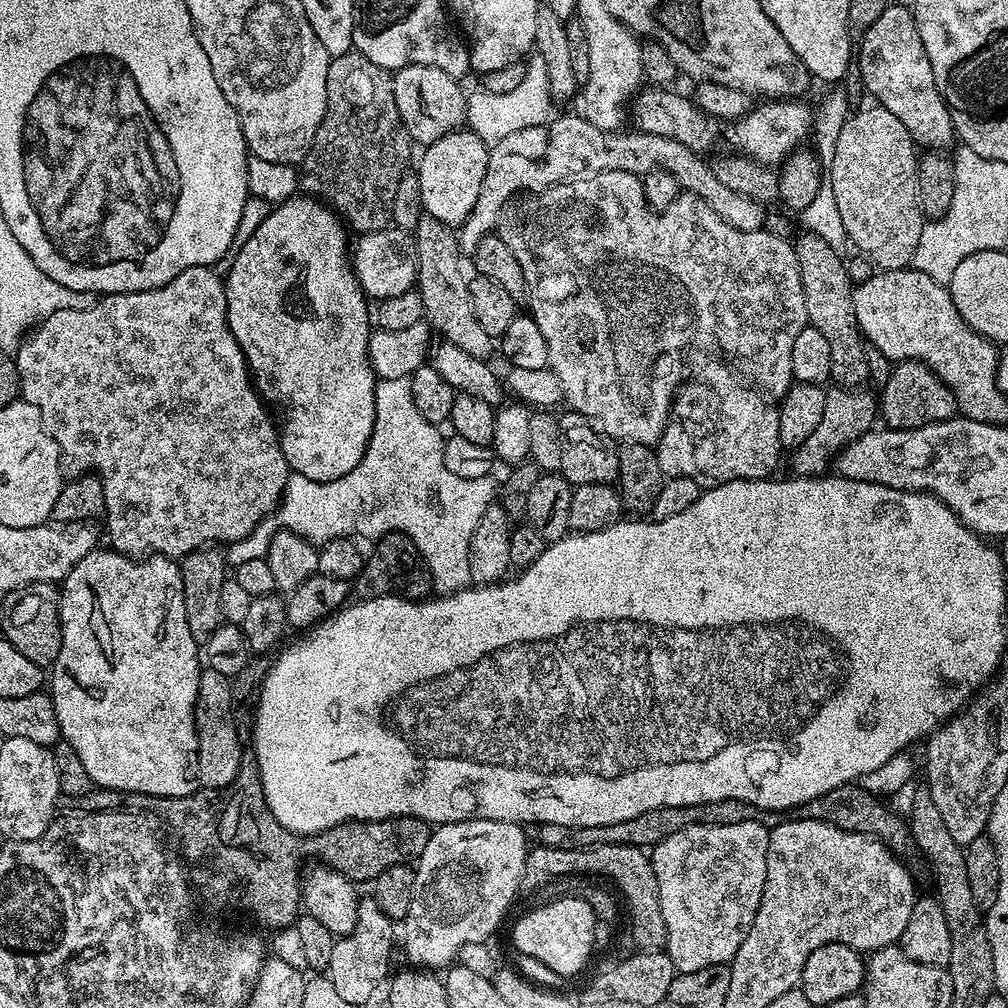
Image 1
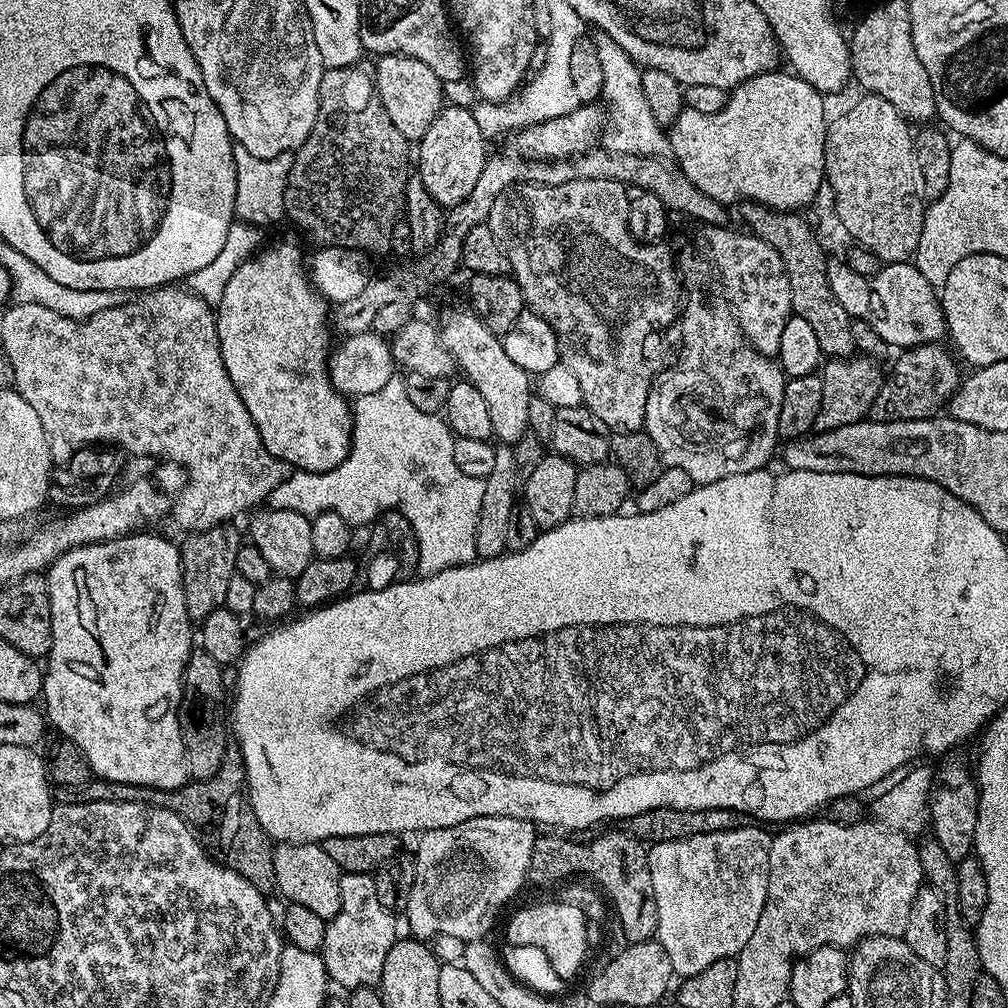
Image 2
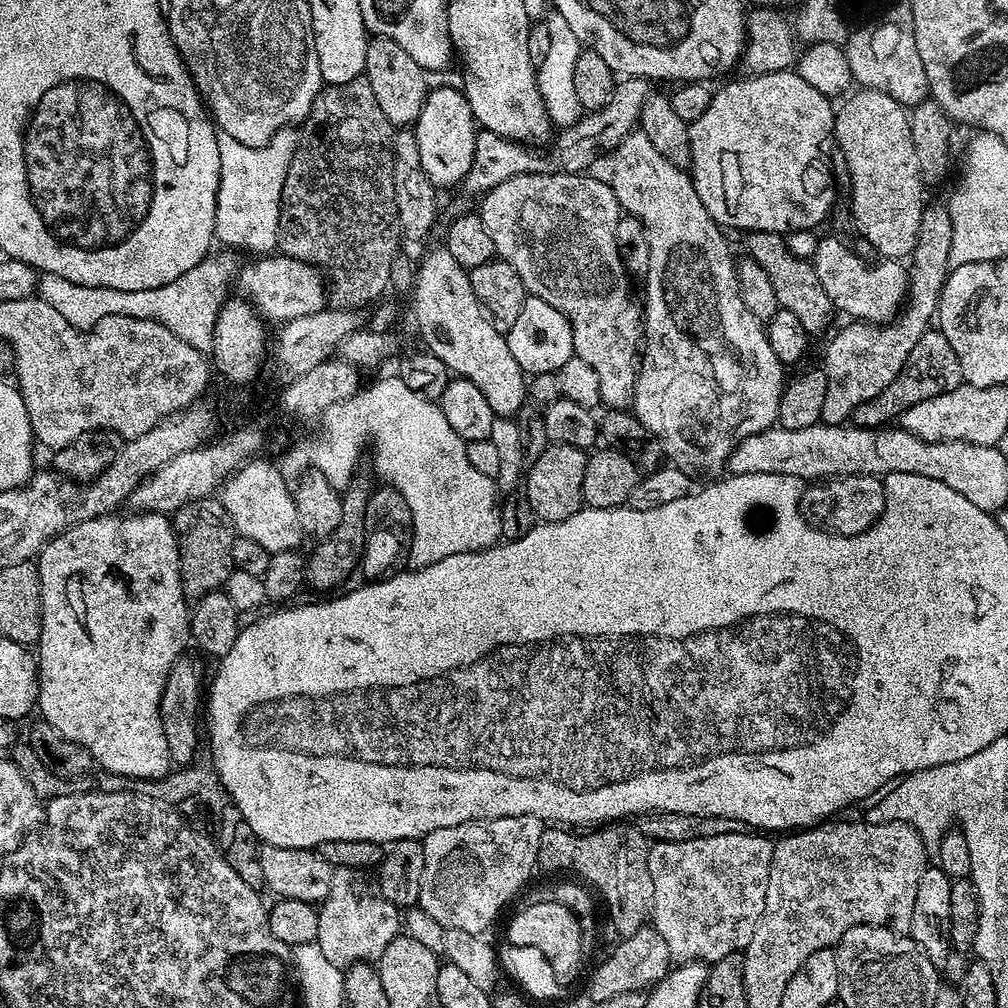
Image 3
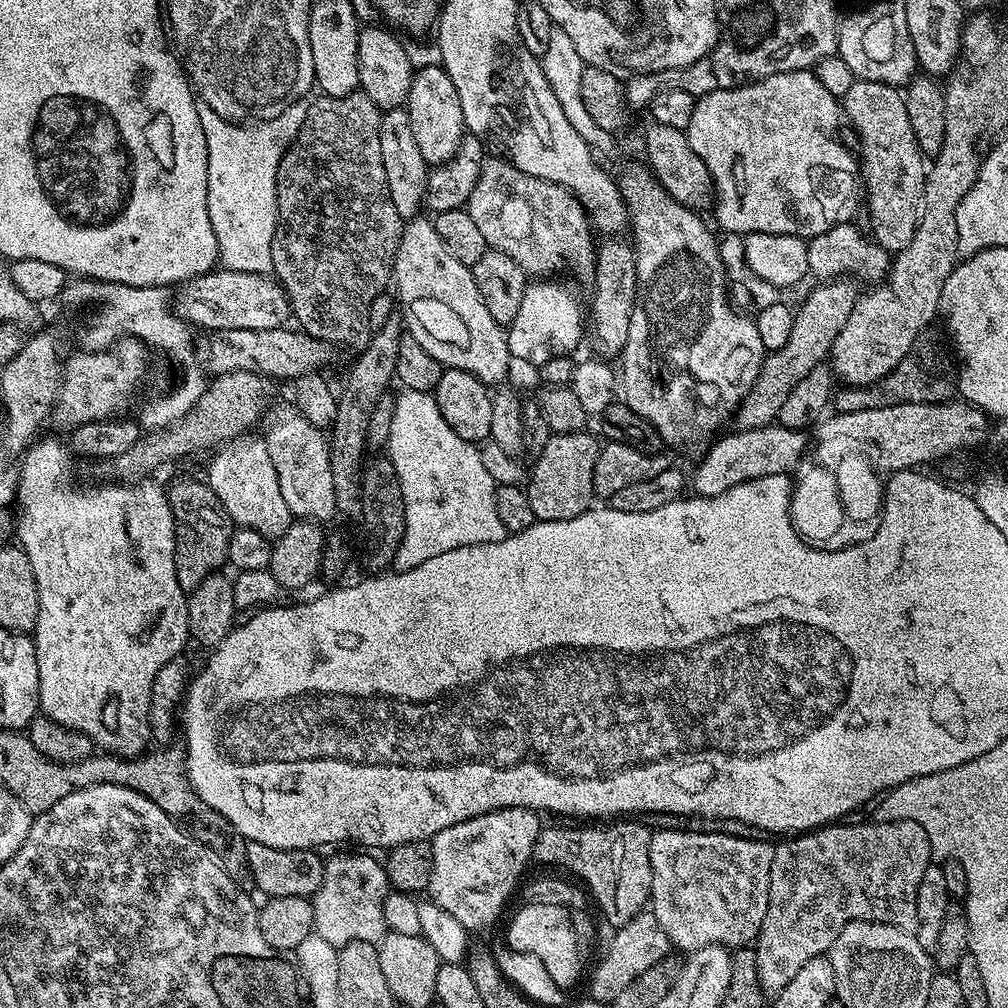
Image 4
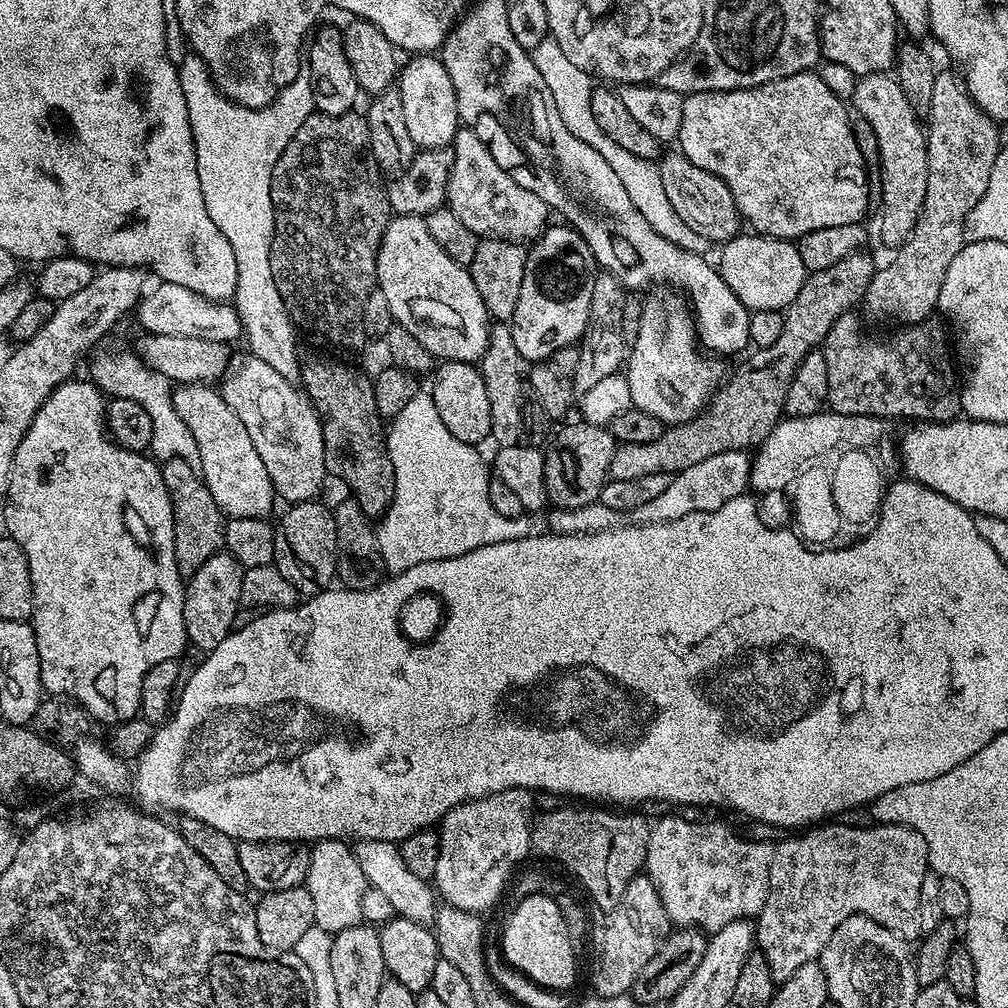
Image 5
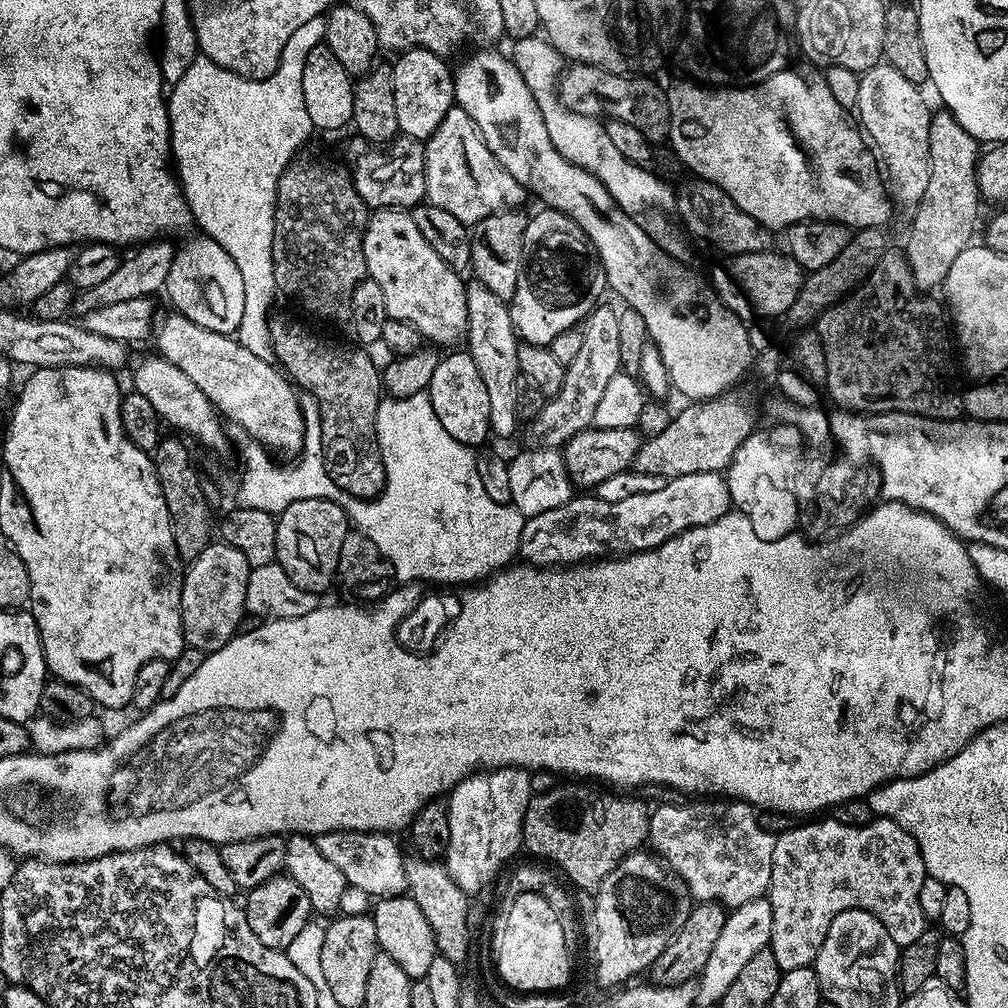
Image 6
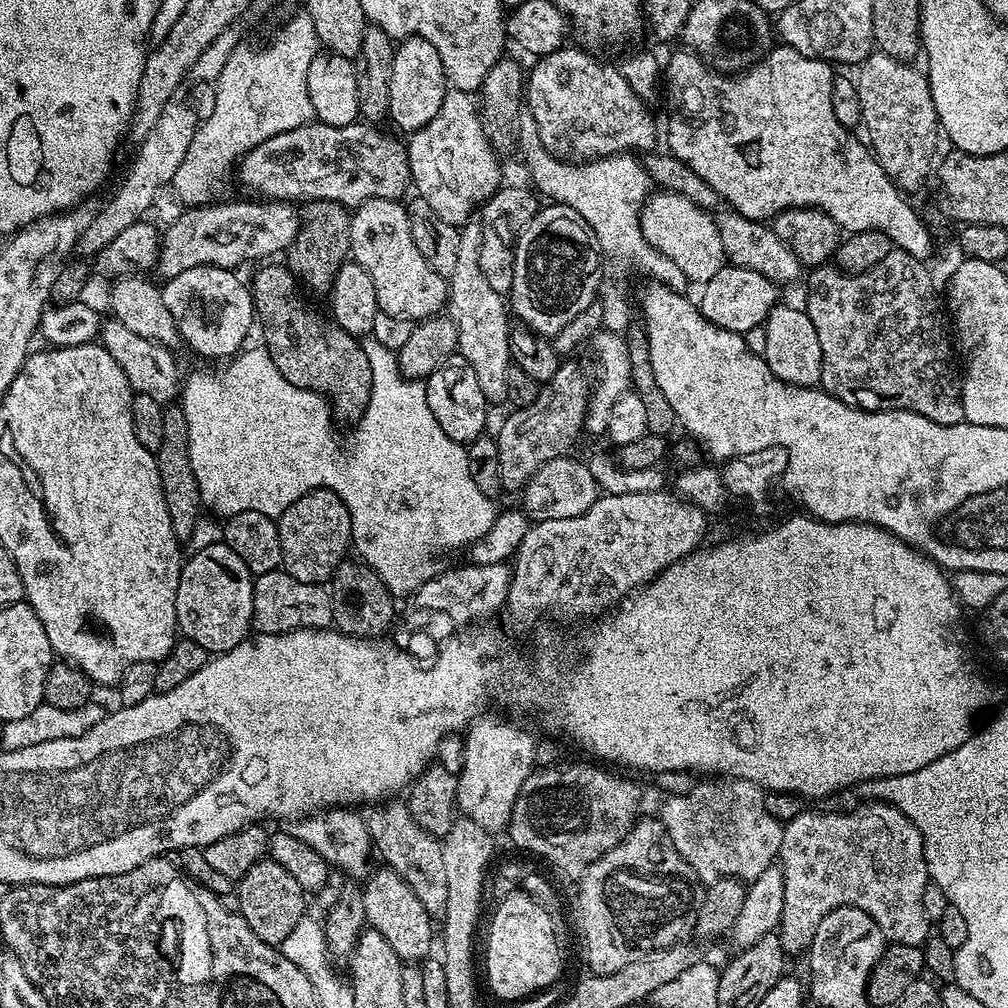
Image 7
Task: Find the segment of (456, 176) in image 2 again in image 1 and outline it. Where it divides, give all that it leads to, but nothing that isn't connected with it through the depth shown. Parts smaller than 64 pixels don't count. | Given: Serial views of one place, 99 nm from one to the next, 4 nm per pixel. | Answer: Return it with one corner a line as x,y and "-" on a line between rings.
457,130
438,138
438,142
427,145
420,156
418,165
419,182
422,186
422,206
427,215
438,218
438,222
449,226
459,226
474,210
474,204
478,202
478,194
482,191
482,178
486,178
486,166
488,165
489,145
483,144
478,134
471,130

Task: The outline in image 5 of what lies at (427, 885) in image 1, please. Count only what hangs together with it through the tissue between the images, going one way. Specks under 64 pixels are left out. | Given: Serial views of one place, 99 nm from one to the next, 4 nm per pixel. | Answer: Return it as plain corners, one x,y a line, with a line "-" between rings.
511,788
510,790
495,792
489,796
483,796
477,800
467,800
465,804
459,804
457,808
451,808
451,810
444,815
444,819
441,820
438,825
438,831
440,833
440,853
438,854
438,870
434,877
434,888
442,897
445,905
457,908
458,910
484,914
484,911
486,911
487,908
492,908
499,902
500,895
505,895
506,889
509,887
510,881
513,879
514,873
512,874
512,871
515,870
516,864
522,863
524,855
529,855
530,852
530,845
532,843
532,822
534,819
534,811
532,812
532,799
534,799
534,796
529,789

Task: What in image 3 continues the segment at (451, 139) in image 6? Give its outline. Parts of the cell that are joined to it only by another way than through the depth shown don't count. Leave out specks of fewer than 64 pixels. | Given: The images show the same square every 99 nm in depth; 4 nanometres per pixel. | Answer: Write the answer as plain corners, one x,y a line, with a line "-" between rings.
531,172
530,174
518,174
506,178
506,182
498,182
488,192
483,193
484,200
478,207
478,214
490,234
490,239
494,241
496,256
501,260
510,262
514,270
518,270
518,278
522,278
524,291
527,295
542,298
542,302
550,302
554,310
564,315
566,322
570,322
570,330
574,334
574,355
582,358
590,370
598,378
598,390
605,409
627,409
632,402
636,377
638,375
638,357
642,352
642,337
644,334
644,318
642,315
642,304
639,299
632,297
632,292
628,289
629,273
624,267
623,258
619,254
618,242
615,241
615,228
622,217
622,209
618,198
614,194
611,183
607,179
599,180
593,174
577,174
575,172

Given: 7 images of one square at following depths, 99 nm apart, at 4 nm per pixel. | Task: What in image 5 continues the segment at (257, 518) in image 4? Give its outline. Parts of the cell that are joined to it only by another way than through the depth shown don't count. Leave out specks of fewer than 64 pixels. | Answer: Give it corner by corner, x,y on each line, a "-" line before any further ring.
181,383
173,391
172,401
182,422
190,426
194,442
198,442
198,458
202,458
200,475
225,517
267,517
272,503
278,500
276,489
270,482
270,474
266,474
262,457
254,450
254,442
250,442
250,434
246,434
246,426
238,422
238,414
234,414
219,391
207,383

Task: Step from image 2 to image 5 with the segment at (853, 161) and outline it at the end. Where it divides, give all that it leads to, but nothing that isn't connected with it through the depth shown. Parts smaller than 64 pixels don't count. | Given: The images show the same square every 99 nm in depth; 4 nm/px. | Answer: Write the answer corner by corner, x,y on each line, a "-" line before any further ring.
875,72
859,77
850,104
872,127
876,152
880,155
880,240
899,246
914,230
926,198
928,141
925,125
910,102
906,102
906,94
902,94
902,86
892,74

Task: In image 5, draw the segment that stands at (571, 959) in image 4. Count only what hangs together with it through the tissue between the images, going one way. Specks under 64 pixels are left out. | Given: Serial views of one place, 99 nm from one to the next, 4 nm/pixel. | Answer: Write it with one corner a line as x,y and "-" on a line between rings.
540,892
522,898
512,909
504,930
499,933
503,959
545,990
568,990
576,980
578,948
571,942
558,900

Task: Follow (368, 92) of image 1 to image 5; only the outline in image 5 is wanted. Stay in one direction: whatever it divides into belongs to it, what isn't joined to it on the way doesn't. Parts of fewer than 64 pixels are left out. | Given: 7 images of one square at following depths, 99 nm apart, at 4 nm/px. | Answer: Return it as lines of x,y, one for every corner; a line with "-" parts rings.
313,111
311,116
298,126
298,134
290,138
286,150
274,162
274,170
270,178
270,198
274,206
274,234
272,235
272,245
270,246
270,274
274,274
274,286
278,286
278,294
282,294
282,302
286,306
288,316
292,319
297,329
313,332
316,336
321,336
324,340
329,340
332,344
337,344
340,348
360,348
364,343
369,343
369,336
364,332
364,307
366,298
377,287
376,282
376,259
378,250
382,242
382,234
386,230
390,219
390,209
388,207
388,194
385,185
380,185
381,169
378,167
376,159
372,157
372,152
368,149
368,122
363,115
359,116
359,111
343,112
337,116
331,116
325,112

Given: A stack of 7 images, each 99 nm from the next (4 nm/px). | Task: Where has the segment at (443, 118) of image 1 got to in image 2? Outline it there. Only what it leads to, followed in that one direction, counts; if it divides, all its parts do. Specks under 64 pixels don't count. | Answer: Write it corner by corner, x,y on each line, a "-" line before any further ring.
390,54
379,57
375,62
376,92
386,114
390,114
390,122
394,122
398,134
405,136
410,142
420,141
426,130
430,130
430,122
434,122
440,109
445,107
445,85
438,78
438,74
434,74
434,70
426,66
426,62
418,62
418,58

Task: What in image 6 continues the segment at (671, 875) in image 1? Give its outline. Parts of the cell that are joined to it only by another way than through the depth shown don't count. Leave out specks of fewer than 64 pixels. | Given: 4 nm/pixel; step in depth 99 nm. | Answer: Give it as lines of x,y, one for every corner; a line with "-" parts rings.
735,798
684,803
661,804
651,809
648,840
655,855
683,878
693,901
715,902
731,910
761,899
770,886
776,836
762,830
757,809

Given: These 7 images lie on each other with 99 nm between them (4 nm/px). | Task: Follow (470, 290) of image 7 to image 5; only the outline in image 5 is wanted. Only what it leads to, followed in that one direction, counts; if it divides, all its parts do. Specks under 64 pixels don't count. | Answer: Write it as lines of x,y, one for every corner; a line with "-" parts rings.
504,322
491,325
486,354
478,362
482,378
486,382
486,394
490,397
491,439
497,445
521,443
522,406
526,399
526,361
514,346
511,327

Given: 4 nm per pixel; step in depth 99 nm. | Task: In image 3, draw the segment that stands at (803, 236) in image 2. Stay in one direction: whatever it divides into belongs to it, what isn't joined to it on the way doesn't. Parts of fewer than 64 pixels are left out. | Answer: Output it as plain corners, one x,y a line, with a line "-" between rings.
750,232
747,233
746,240
747,255
756,260
762,270
766,270
770,286
774,286
777,305
790,310
790,314
795,314
798,322
806,326
808,333
826,331
828,323
834,317
834,309
830,298
826,298
826,290
822,290
822,282
818,282
818,274
814,274
811,259
796,257
788,248
787,239
779,232

